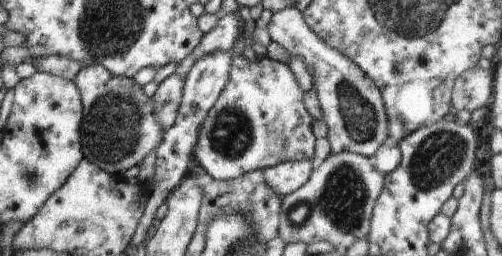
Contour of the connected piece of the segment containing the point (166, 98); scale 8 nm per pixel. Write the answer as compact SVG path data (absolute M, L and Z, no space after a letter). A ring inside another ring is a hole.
M176 74L165 78L151 97L154 103L154 116L164 131L167 131L175 121L183 91L184 79Z

